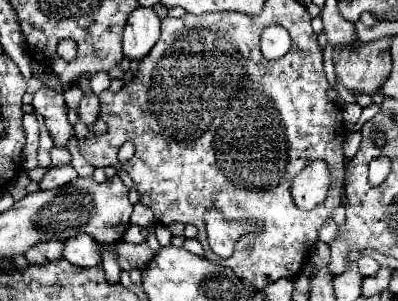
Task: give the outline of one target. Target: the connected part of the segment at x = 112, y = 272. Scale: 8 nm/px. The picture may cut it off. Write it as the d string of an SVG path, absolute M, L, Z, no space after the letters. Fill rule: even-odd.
M105 253L103 255L103 269L105 269L105 277L111 279L111 283L119 283L119 275L121 275L121 269L119 269L119 263L117 263L117 257L115 253Z

